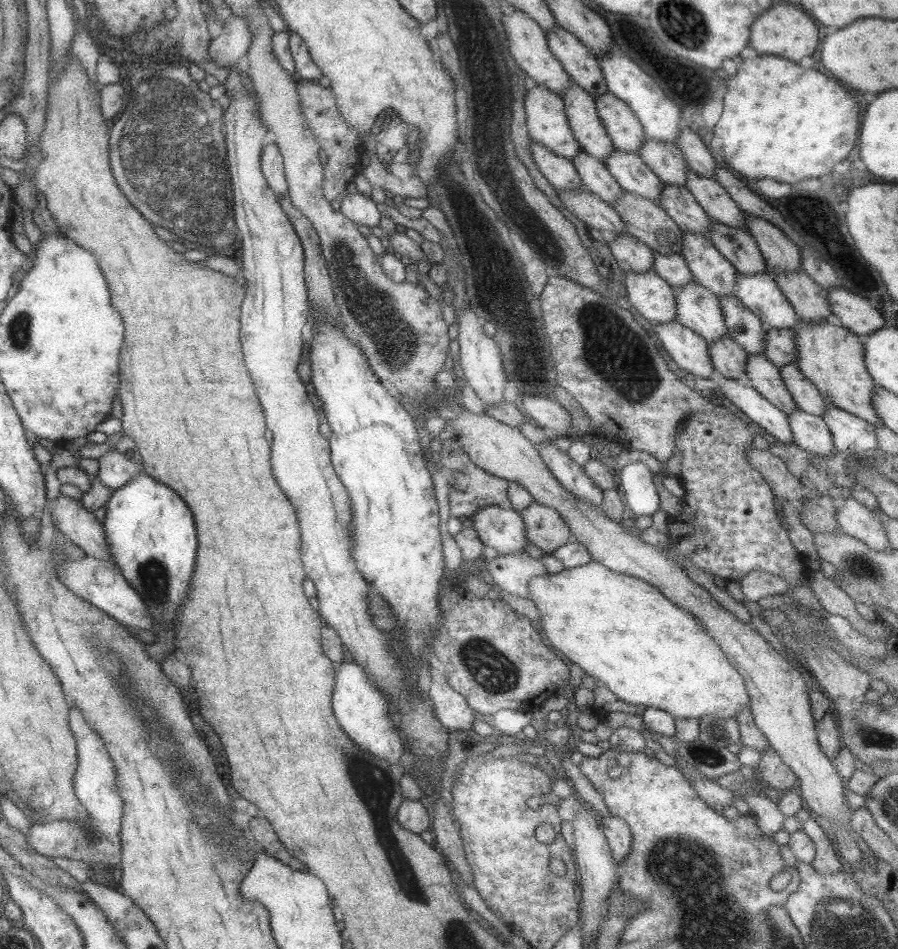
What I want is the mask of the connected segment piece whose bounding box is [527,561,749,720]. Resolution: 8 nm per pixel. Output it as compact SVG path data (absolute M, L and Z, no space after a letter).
M591 561L589 564L571 568L571 570L561 570L557 574L543 574L528 578L527 593L528 600L533 602L537 607L538 622L540 633L546 636L549 647L560 650L561 654L569 660L570 663L576 664L584 673L593 679L602 682L619 700L628 702L632 705L643 705L644 707L659 708L667 714L677 717L693 717L698 720L700 716L716 716L719 718L733 717L741 707L748 706L748 696L745 690L743 679L725 659L721 649L711 640L711 637L704 631L704 628L688 612L677 608L669 600L661 595L661 592L655 590L651 585L646 584L643 580L627 576L622 573L615 573L603 567L600 563Z

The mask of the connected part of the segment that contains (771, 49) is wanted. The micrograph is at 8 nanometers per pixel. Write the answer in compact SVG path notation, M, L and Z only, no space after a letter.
M777 4L769 8L765 14L761 14L751 24L749 44L757 54L773 54L785 60L799 62L803 56L811 56L813 50L817 48L819 44L817 26L813 24L813 20L807 14L803 14L801 10L795 10L791 4Z

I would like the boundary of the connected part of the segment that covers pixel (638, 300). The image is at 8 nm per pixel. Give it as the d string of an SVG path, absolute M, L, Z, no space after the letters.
M651 271L628 272L624 289L630 306L651 324L666 323L675 318L675 288Z

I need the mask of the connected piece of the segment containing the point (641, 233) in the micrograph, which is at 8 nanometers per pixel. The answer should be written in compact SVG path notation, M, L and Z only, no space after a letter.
M624 192L623 196L619 196L610 205L623 221L624 232L663 255L680 254L684 231L657 203Z

